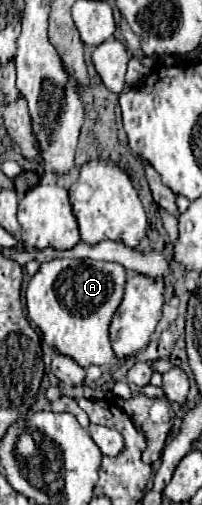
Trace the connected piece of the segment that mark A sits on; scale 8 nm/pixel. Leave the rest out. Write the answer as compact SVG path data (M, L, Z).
M52 259L40 263L38 273L30 279L26 291L26 309L30 321L42 331L44 341L74 359L80 367L112 365L114 351L108 339L112 315L122 303L126 283L126 269L120 263L108 261L80 261L80 259Z

